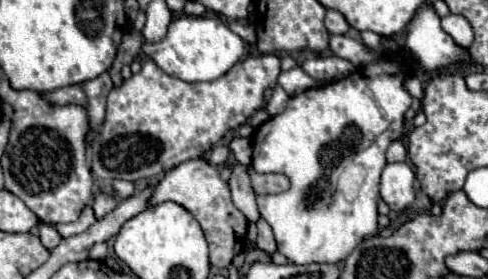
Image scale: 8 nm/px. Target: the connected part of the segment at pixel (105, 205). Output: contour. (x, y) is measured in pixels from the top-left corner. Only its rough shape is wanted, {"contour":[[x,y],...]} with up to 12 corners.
{"contour":[[100,193],[94,203],[94,215],[100,221],[118,203],[112,195]]}

